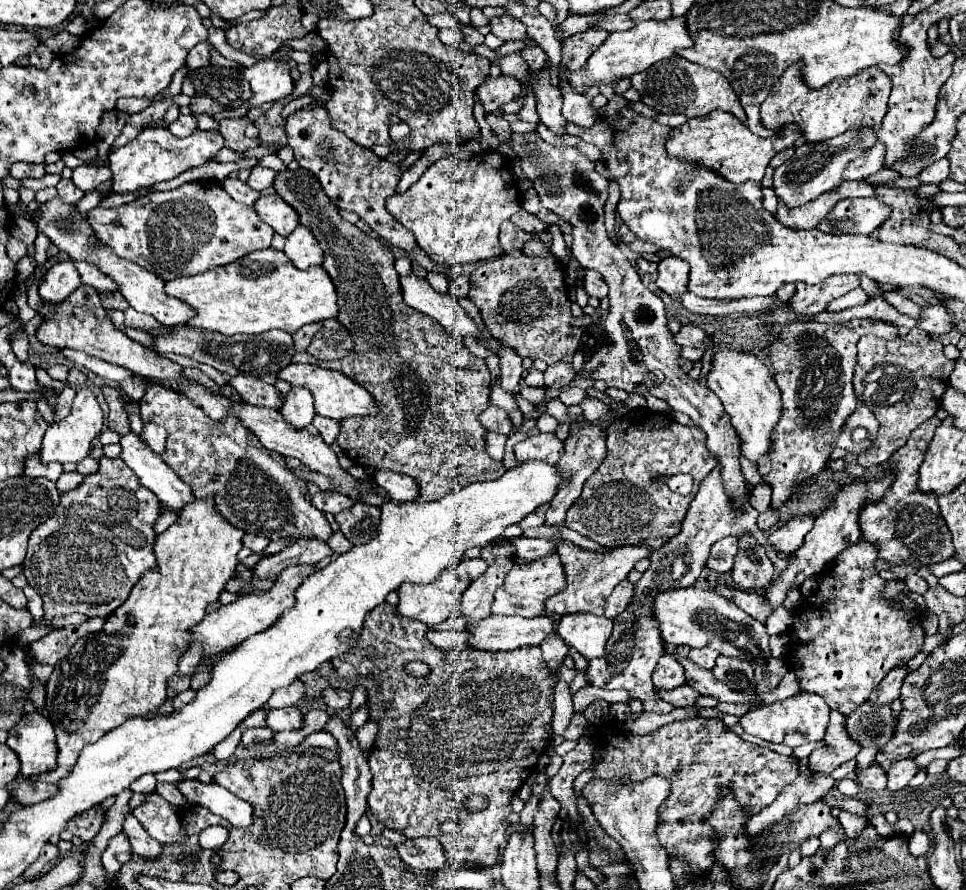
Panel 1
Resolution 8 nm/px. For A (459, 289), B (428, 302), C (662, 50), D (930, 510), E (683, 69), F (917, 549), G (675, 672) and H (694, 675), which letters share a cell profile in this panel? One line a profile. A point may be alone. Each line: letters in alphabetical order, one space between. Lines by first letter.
A
B
C
D F
E
G
H

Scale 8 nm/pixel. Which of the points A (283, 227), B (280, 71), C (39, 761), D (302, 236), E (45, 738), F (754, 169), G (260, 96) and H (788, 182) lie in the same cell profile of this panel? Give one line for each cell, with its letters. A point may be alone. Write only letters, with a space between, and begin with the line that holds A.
A
B G
C E
D
F
H

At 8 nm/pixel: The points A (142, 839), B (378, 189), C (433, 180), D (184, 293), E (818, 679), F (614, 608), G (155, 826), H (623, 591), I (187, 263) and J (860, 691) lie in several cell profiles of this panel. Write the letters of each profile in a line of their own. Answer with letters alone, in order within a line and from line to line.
A
B
C
D
E J
F H
G
I

